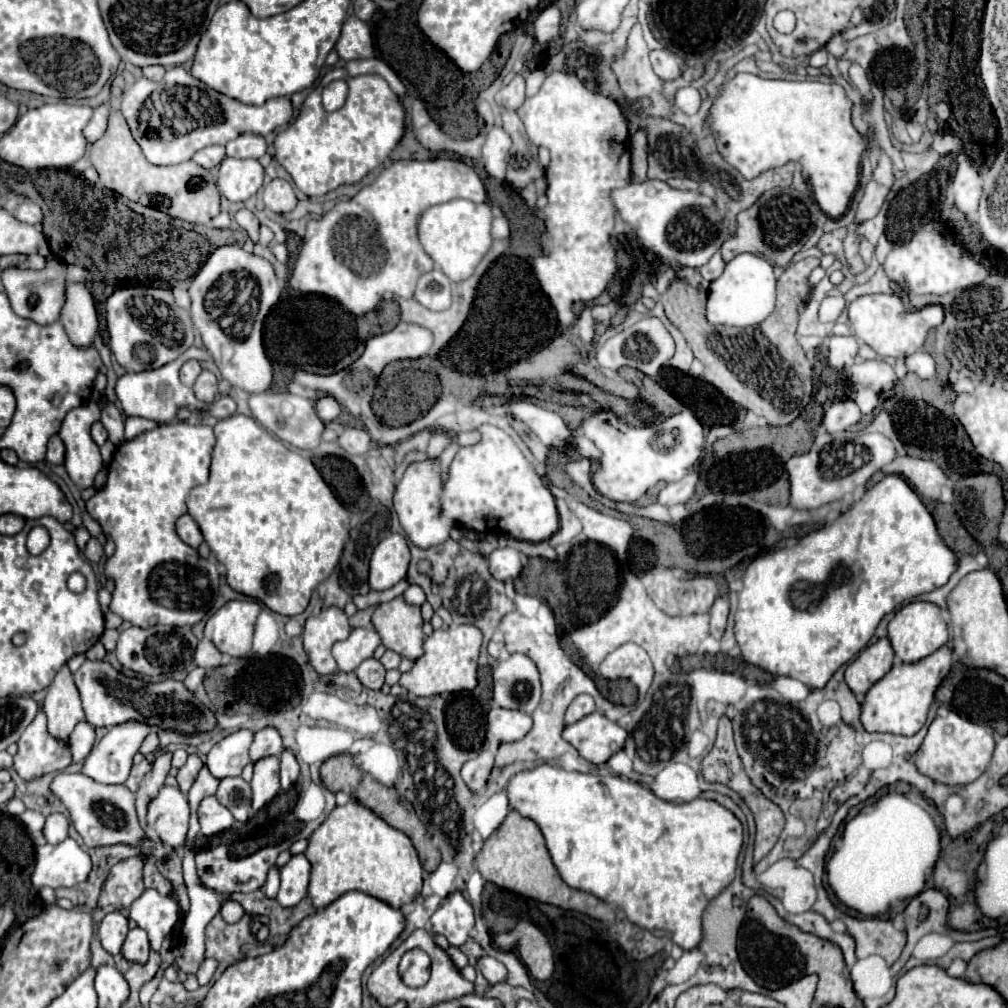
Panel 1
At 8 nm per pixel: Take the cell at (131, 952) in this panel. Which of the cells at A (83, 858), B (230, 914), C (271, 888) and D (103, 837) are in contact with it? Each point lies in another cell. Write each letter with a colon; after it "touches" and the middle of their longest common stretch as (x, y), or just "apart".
A: apart
B: apart
C: apart
D: apart

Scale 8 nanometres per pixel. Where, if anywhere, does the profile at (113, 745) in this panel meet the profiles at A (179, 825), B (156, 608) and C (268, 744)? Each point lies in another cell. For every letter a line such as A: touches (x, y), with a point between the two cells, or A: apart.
A: apart
B: apart
C: apart

